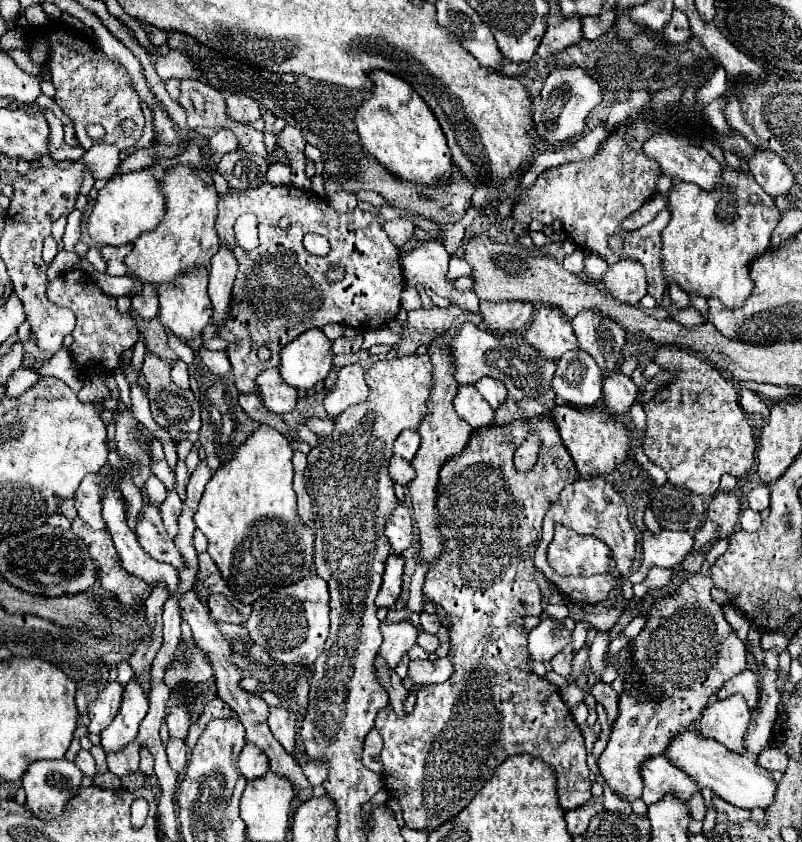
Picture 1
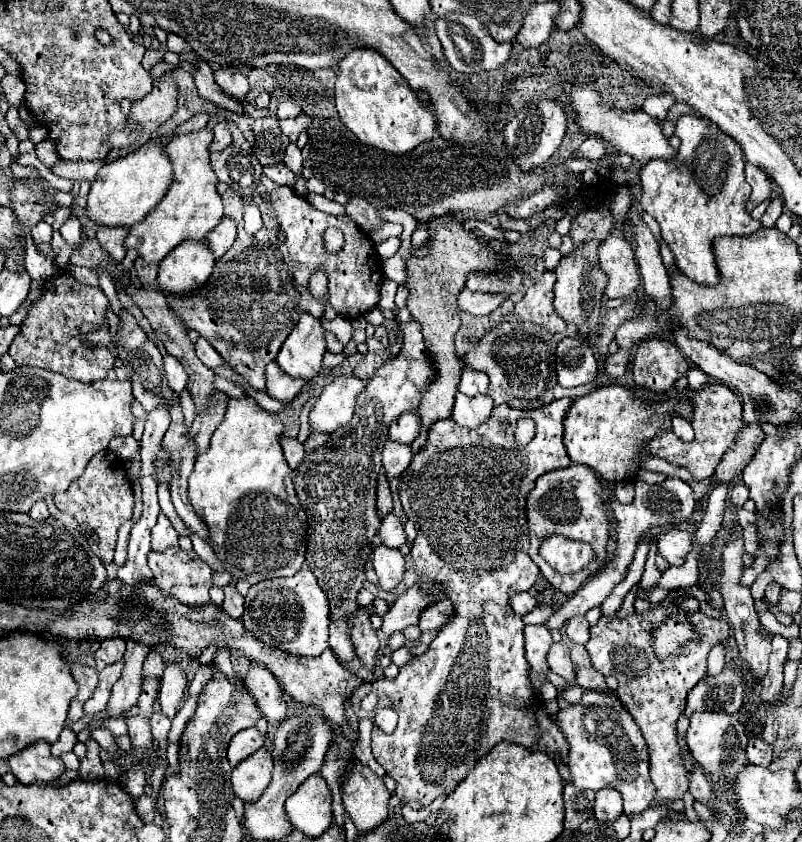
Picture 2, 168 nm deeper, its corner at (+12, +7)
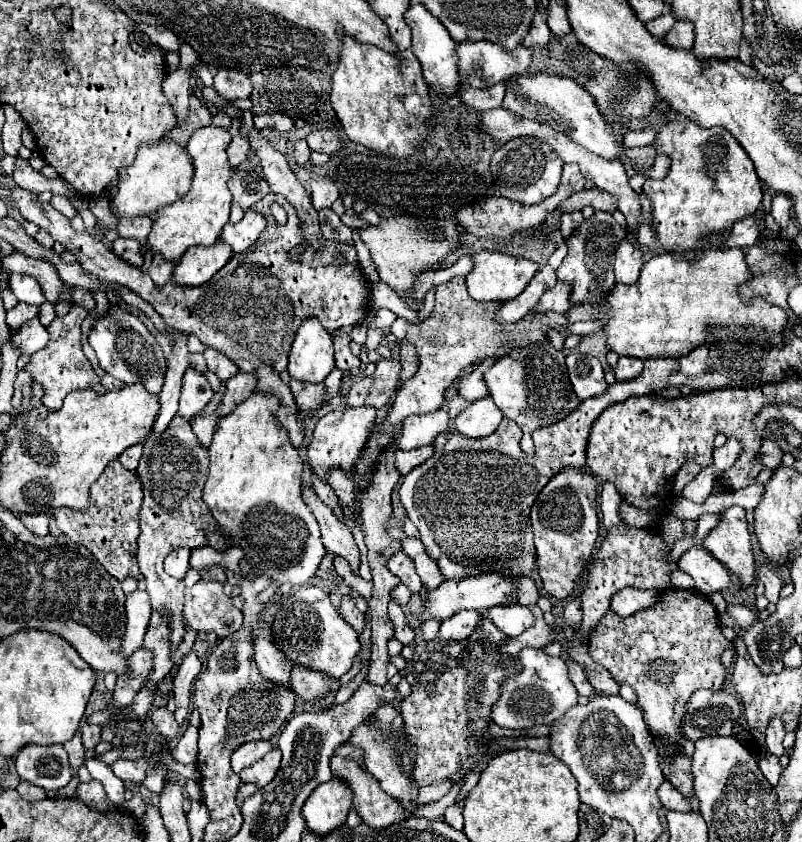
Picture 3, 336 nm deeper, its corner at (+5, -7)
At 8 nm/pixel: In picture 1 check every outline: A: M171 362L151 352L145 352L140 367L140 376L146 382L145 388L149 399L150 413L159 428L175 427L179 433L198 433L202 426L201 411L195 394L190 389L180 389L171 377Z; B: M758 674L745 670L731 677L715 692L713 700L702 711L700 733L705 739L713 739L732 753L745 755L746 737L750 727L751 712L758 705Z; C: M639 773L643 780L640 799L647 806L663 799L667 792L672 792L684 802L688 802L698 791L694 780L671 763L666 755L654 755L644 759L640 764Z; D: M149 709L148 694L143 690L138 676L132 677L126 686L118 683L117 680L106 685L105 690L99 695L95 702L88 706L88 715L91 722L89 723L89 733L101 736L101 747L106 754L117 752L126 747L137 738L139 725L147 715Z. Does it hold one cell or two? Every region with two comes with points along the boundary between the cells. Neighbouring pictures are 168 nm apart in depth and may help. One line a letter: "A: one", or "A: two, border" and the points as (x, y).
A: one
B: two, border (713, 699), (724, 699), (734, 693), (738, 693), (743, 698), (750, 712)
C: one
D: two, border (125, 686), (116, 715), (100, 734)

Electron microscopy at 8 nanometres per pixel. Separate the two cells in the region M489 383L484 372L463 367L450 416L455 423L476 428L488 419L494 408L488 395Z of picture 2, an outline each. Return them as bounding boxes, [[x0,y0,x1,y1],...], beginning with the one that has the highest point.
[[458,367,489,397],[450,392,494,428]]

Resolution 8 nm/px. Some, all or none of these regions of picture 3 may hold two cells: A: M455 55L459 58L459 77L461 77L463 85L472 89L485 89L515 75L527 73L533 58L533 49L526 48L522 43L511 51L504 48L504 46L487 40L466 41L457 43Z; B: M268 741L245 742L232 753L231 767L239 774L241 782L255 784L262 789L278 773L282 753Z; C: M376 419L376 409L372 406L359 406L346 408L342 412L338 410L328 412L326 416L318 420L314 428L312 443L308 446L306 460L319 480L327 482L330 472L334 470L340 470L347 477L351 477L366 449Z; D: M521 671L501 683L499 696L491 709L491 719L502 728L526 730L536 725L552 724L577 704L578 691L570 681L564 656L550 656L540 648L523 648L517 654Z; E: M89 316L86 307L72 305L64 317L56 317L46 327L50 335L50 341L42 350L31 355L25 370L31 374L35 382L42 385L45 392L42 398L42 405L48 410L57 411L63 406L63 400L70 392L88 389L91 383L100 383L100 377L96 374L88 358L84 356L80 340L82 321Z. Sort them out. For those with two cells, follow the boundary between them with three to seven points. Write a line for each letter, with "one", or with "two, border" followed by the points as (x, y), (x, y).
A: one
B: two, border (272, 748), (251, 765), (247, 765), (239, 773)
C: one
D: one
E: one

